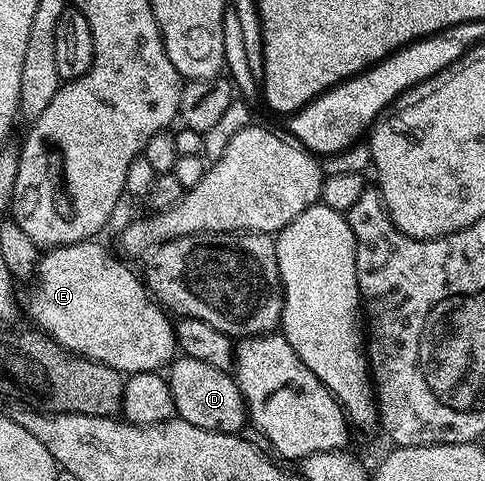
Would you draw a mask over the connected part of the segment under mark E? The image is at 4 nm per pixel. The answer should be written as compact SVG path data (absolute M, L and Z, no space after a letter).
M97 241L54 247L40 256L35 280L37 288L29 299L29 315L36 326L50 335L66 351L102 363L111 369L134 375L140 371L160 372L168 368L178 354L177 332L170 316L151 298L144 282L125 263L120 263Z

